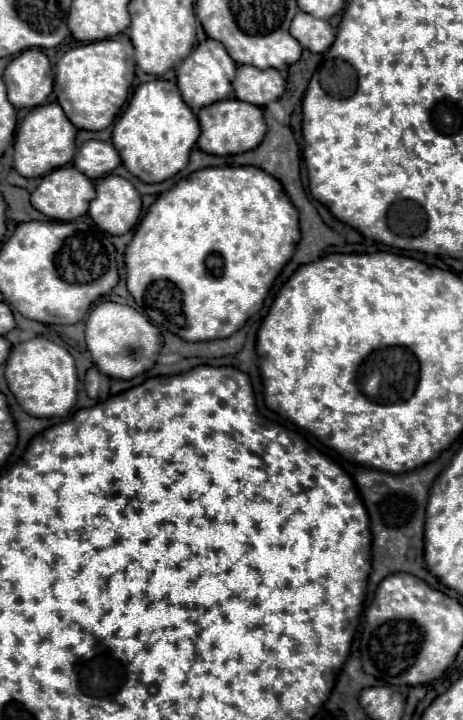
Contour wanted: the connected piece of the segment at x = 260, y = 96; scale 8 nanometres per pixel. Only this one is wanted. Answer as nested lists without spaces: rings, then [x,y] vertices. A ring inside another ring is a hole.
[[[239,66],[233,90],[239,100],[263,108],[285,92],[285,78],[275,68],[259,70],[255,66]]]

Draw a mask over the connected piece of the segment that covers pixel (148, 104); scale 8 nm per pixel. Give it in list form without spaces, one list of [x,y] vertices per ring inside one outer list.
[[[167,80],[141,84],[117,124],[113,126],[113,146],[117,148],[123,166],[141,182],[163,182],[187,166],[189,152],[199,138],[199,122],[191,108],[181,98],[179,88]]]

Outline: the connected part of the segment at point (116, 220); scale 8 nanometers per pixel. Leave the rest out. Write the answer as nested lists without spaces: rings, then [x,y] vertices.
[[[111,174],[97,180],[95,190],[97,196],[89,206],[89,216],[101,230],[121,236],[139,222],[141,196],[129,180]]]

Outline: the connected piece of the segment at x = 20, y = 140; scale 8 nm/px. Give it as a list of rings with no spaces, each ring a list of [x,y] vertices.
[[[57,102],[33,108],[19,124],[19,130],[16,130],[13,168],[21,176],[35,178],[35,176],[45,176],[47,172],[69,164],[75,154],[75,134],[77,128],[69,122],[69,118],[65,116],[65,112]]]

